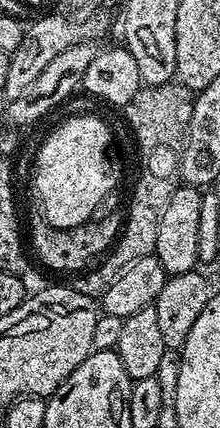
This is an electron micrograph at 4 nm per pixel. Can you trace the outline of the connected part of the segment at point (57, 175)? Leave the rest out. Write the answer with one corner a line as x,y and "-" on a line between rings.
81,114
59,123
42,140
33,158
33,190
41,201
40,217
47,225
75,228
102,209
101,201
117,182
113,175
113,154
109,151
112,142
108,124
93,114

